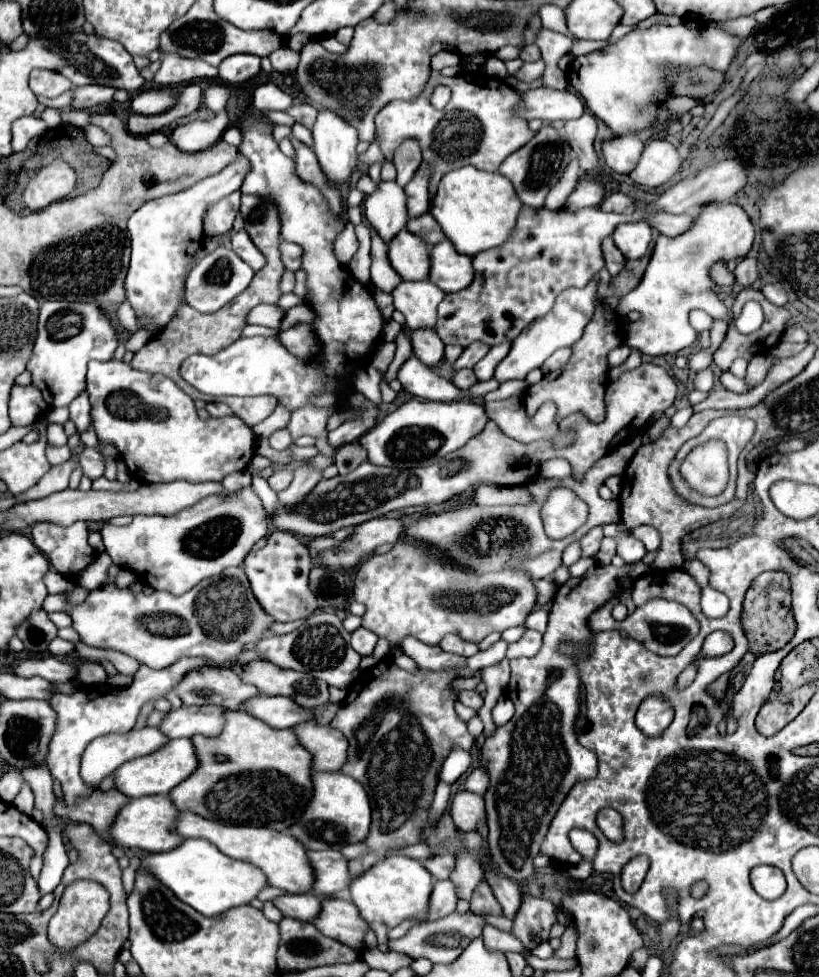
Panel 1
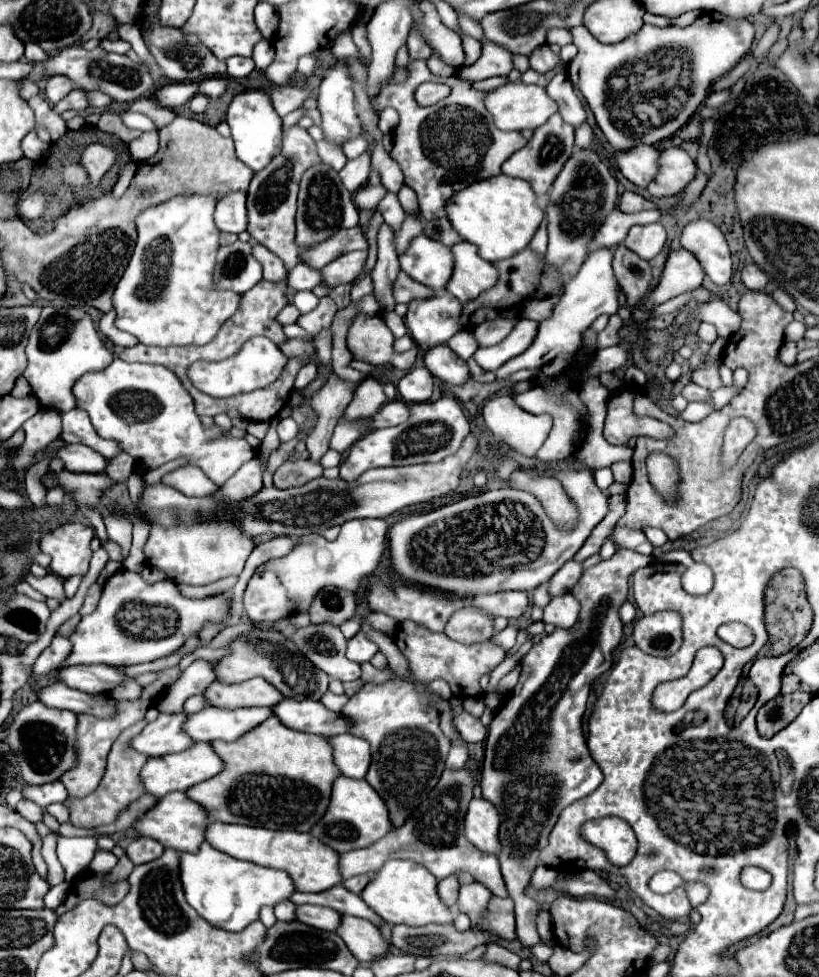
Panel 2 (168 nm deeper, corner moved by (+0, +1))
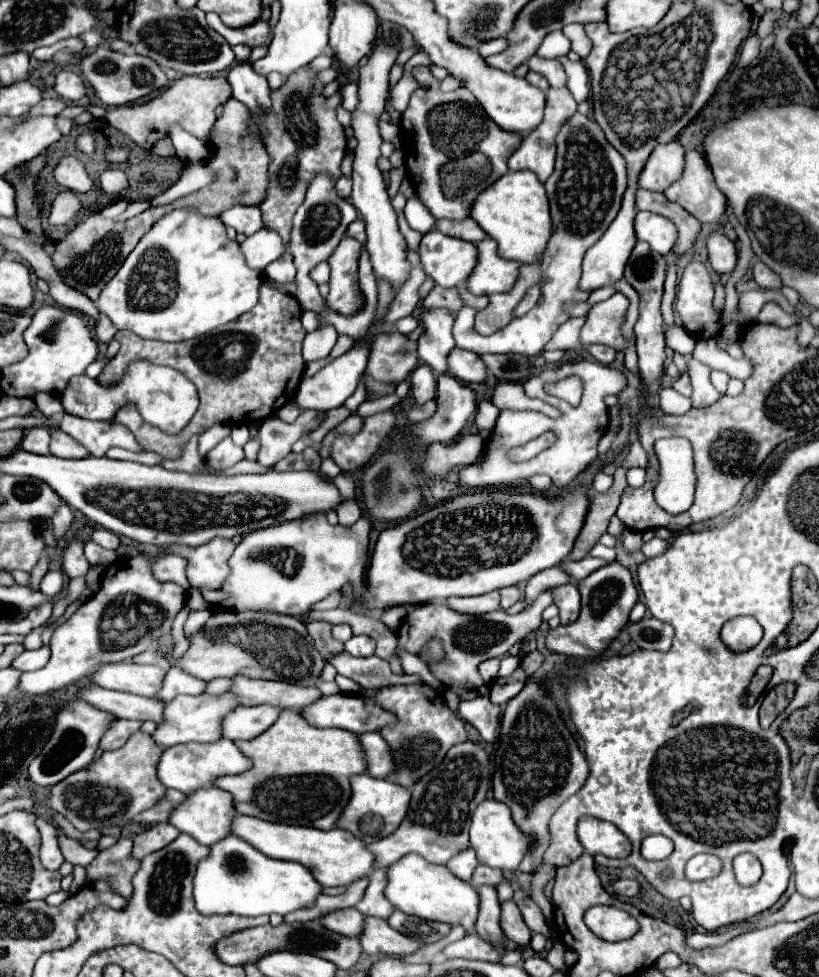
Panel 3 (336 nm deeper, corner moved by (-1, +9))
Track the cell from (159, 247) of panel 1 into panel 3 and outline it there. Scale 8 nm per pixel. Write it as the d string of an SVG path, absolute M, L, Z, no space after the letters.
M182 207L166 213L166 217L158 219L142 237L142 241L100 293L98 309L106 313L118 329L134 331L138 337L158 341L186 341L250 311L258 303L258 287L260 271L252 271L244 263L238 243L226 235L226 225L218 217L202 217L202 213L196 209Z

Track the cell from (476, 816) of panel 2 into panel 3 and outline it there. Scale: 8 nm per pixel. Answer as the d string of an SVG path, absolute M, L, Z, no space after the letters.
M496 799L482 801L482 805L478 805L478 809L474 811L470 825L470 843L482 865L498 867L502 871L516 871L518 863L530 847L530 839L514 825L510 809Z

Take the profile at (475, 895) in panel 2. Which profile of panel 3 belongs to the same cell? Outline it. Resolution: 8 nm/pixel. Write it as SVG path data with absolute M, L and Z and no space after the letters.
M482 885L478 887L478 895L480 895L480 905L478 905L478 921L474 923L474 931L484 939L490 941L492 945L496 945L498 949L506 949L504 947L504 933L498 925L500 921L500 901L496 895L496 887L490 885Z

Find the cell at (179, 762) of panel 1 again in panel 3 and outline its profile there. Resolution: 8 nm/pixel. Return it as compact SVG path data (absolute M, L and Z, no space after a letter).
M218 739L214 743L184 743L164 749L158 761L158 779L170 789L190 793L200 787L210 787L214 777L236 775L246 771L248 767L250 767L250 759L246 759L230 739Z

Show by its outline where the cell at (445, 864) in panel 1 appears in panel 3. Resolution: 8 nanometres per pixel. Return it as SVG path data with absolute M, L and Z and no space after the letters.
M478 865L472 873L472 879L470 879L470 885L478 887L478 885L498 885L500 879L504 879L502 871L500 869L490 869L486 865Z

